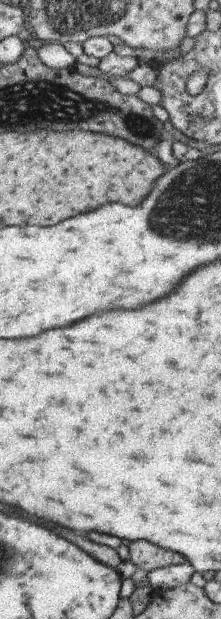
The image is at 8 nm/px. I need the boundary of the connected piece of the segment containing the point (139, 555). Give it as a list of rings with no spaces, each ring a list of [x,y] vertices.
[[[131,542],[128,548],[128,560],[131,561],[137,568],[146,571],[152,571],[161,567],[170,567],[171,565],[178,565],[186,560],[183,556],[175,554],[175,552],[167,552],[161,550],[149,542]]]

